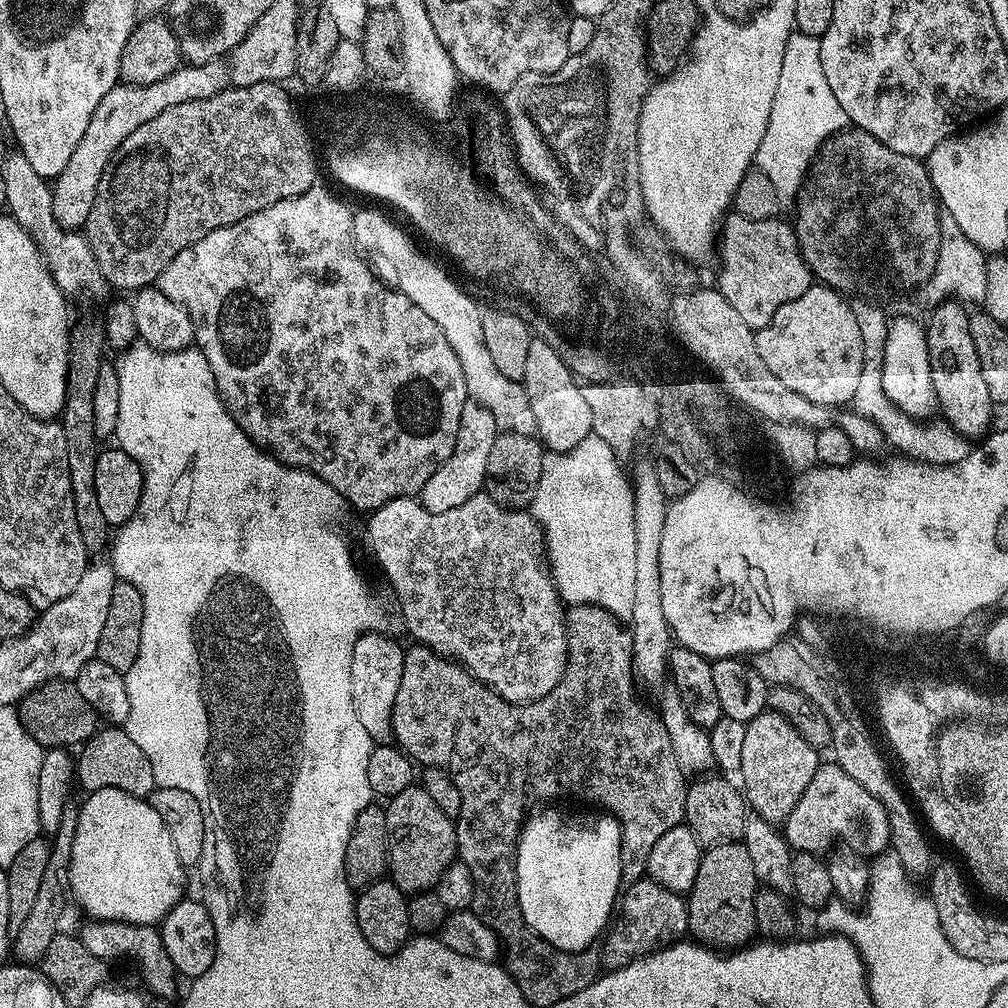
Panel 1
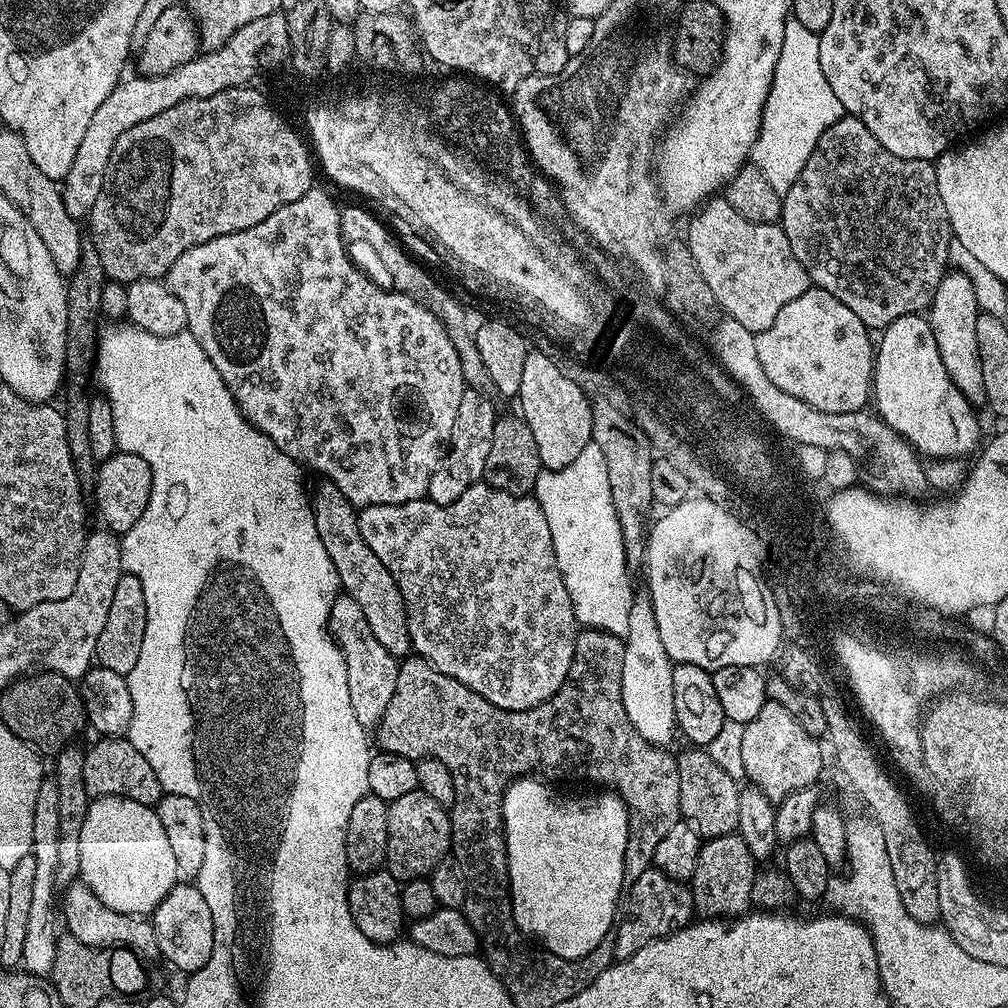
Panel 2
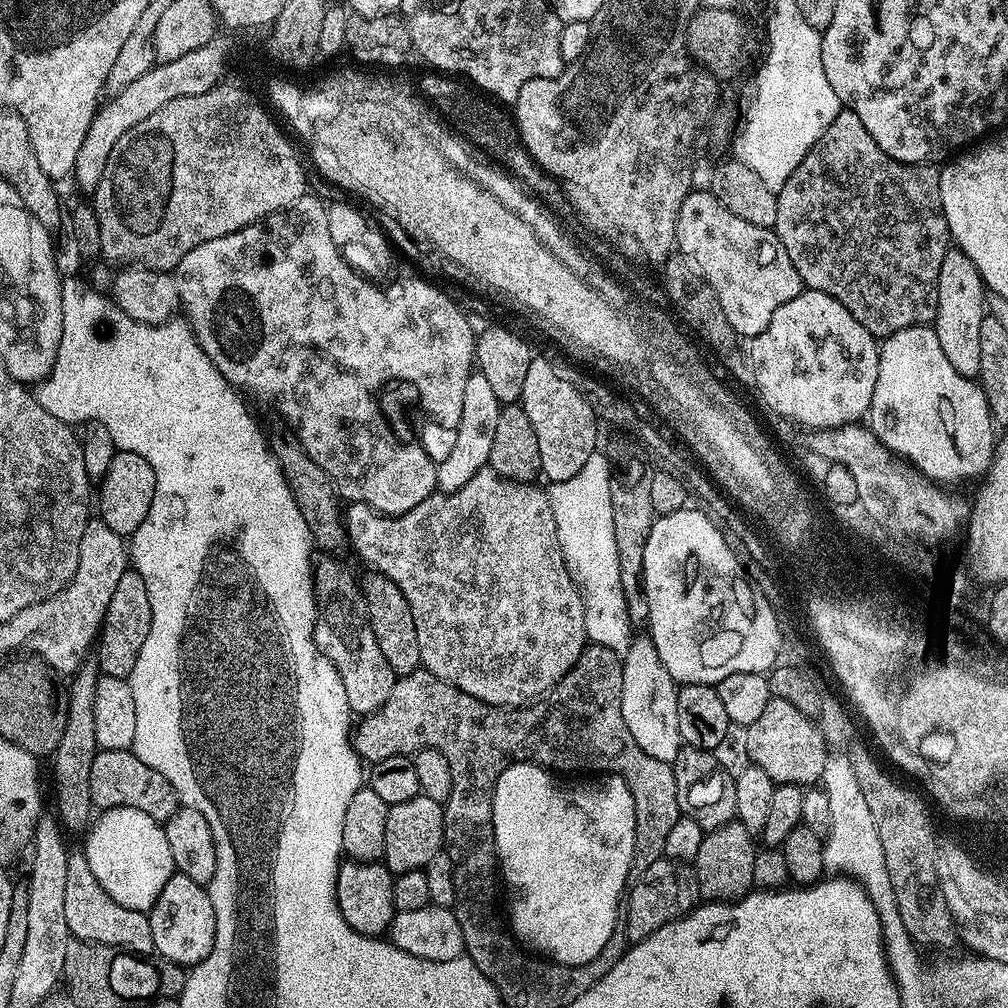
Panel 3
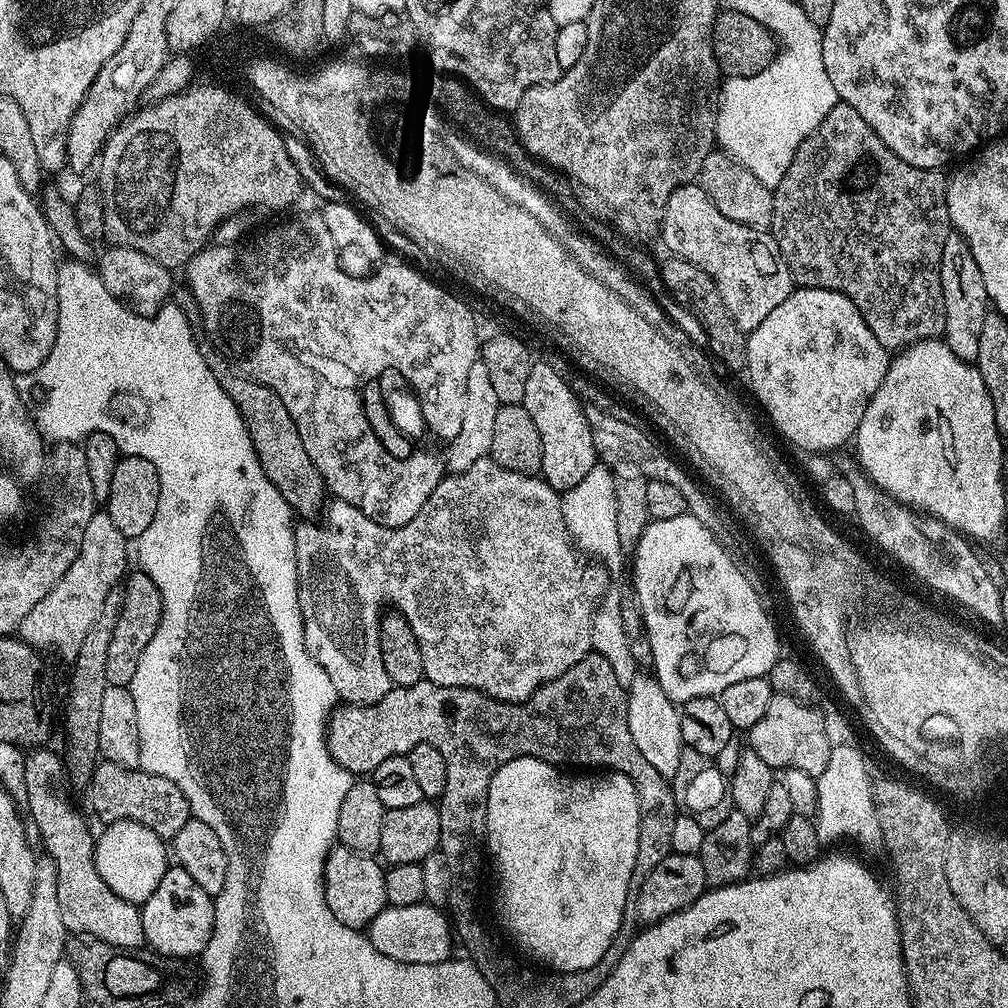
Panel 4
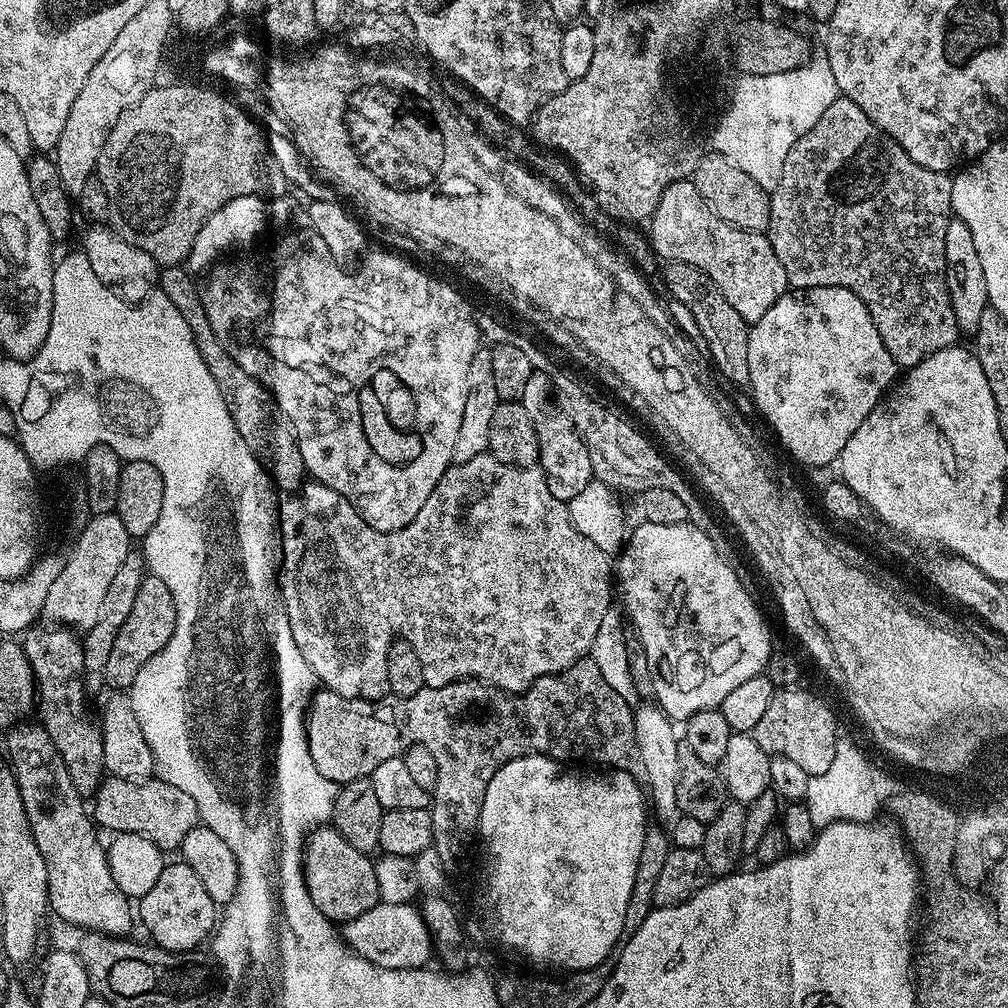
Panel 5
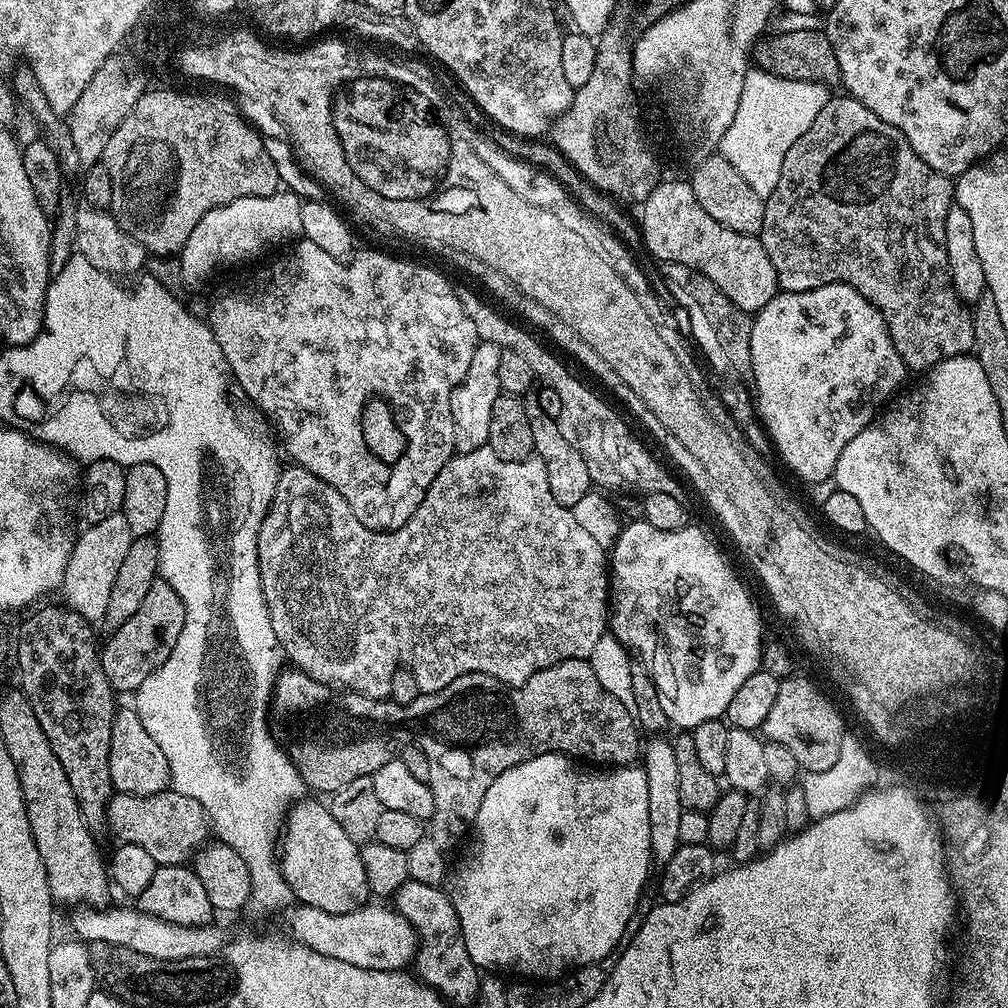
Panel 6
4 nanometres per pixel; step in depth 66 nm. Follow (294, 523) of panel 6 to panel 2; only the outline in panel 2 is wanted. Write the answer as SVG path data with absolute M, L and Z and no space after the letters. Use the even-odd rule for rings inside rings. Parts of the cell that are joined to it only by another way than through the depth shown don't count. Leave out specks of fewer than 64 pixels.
M481 482L481 483L478 483L478 484L475 484L475 485L474 485L474 486L470 486L470 487L469 487L469 488L468 488L468 493L467 493L467 494L466 494L466 495L464 495L464 496L463 496L463 497L462 497L462 498L454 498L454 502L450 502L450 503L449 503L449 504L436 504L436 503L434 503L434 501L433 501L433 500L429 500L429 499L427 499L427 498L421 498L421 499L418 499L418 500L411 500L411 501L410 501L410 502L406 502L406 503L405 503L405 504L365 504L365 505L363 505L363 507L361 507L361 508L360 508L360 509L359 509L359 512L358 512L358 513L359 513L359 524L360 524L360 530L361 530L361 534L362 534L362 538L364 538L364 539L365 539L365 542L366 542L366 545L367 545L367 546L370 546L370 548L371 548L371 550L374 550L374 552L375 552L375 553L376 553L376 555L377 555L377 556L378 556L378 558L380 558L380 559L381 559L381 560L382 560L382 563L383 563L383 565L384 565L384 566L386 566L386 569L387 569L387 570L388 570L388 571L389 571L389 572L390 572L390 574L392 574L392 575L393 575L393 578L394 578L394 582L396 582L396 583L397 583L397 586L398 586L398 588L399 588L399 589L400 589L400 590L401 590L401 594L402 594L402 598L403 598L403 599L404 599L404 600L405 600L405 608L406 608L406 610L407 610L407 611L408 611L408 628L409 628L409 638L410 638L410 639L411 639L411 640L412 640L412 646L411 646L411 651L412 651L412 652L413 652L413 653L415 653L415 655L417 655L417 656L420 656L420 657L421 657L421 658L423 658L423 659L424 659L424 660L426 660L426 661L428 661L428 663L429 663L429 664L432 664L432 665L434 665L434 667L436 667L436 668L437 668L437 669L438 669L438 670L439 670L439 672L441 672L441 673L442 673L442 674L446 674L446 675L447 675L447 676L449 676L449 677L450 677L450 678L454 678L454 679L455 679L455 680L457 680L457 681L458 681L458 682L462 682L462 686L470 686L470 690L474 690L474 694L482 694L482 698L486 698L486 702L490 702L490 703L491 703L491 704L493 704L493 705L494 705L494 706L498 706L498 707L499 707L499 708L501 708L501 709L502 709L502 710L510 710L510 711L511 711L511 712L514 712L514 711L516 711L516 709L517 709L517 707L519 707L519 708L521 708L521 709L522 709L522 710L530 710L530 709L531 709L531 708L533 708L533 707L534 707L534 706L538 706L538 705L539 705L539 704L541 704L541 703L542 703L542 702L546 702L546 701L547 701L547 700L548 700L548 698L549 698L549 693L554 693L554 692L557 692L557 690L559 690L559 689L560 689L560 684L561 684L561 683L562 683L562 682L566 682L566 674L567 674L567 673L568 673L568 671L569 671L569 670L570 670L570 666L571 666L571 665L572 665L572 662L571 662L571 660L572 660L572 659L573 659L573 658L574 658L574 646L575 646L575 645L576 645L576 633L577 633L577 631L578 631L578 625L577 625L577 622L576 622L576 615L575 615L575 614L574 614L574 606L573 606L573 605L572 605L572 603L571 603L571 602L570 602L570 594L569 594L569 593L568 593L568 591L567 591L567 590L566 590L566 582L562 582L562 574L561 574L561 573L560 573L560 571L559 571L559 570L558 570L558 562L557 562L557 561L556 561L556 555L555 555L555 554L554 554L554 538L550 538L550 537L549 537L549 536L548 536L548 535L549 535L549 534L550 534L550 522L546 522L546 514L542 514L542 506L541 506L541 505L540 505L540 504L539 504L539 502L538 502L538 501L536 501L536 497L535 497L535 495L532 495L532 494L529 494L529 495L527 495L527 496L515 496L515 495L514 495L514 494L506 494L506 490L498 490L498 489L497 489L497 488L495 488L495 487L494 487L494 486L490 486L490 485L489 485L489 484L487 484L487 483L486 483L486 482ZM345 594L340 598L328 612L328 631L346 662L346 686L350 690L350 706L354 706L354 718L358 718L365 730L372 730L380 723L382 714L386 714L390 698L394 698L394 686L398 686L400 665L378 639L374 638L358 602ZM492 672L508 672L508 676L509 676L509 678L510 678L510 679L512 679L512 680L520 680L520 679L521 679L521 680L520 680L520 701L516 701L516 684L515 684L515 682L514 682L514 681L512 681L512 680L492 680ZM535 676L537 676L537 678L538 678L538 679L540 679L540 684L541 684L541 686L542 686L542 687L544 687L544 688L548 688L548 689L547 689L547 691L548 691L548 692L549 692L549 693L548 693L548 692L547 692L547 691L545 691L545 692L543 692L543 690L542 690L542 689L540 689L540 688L539 688L539 686L538 686L538 685L536 685L536 680L535 680Z

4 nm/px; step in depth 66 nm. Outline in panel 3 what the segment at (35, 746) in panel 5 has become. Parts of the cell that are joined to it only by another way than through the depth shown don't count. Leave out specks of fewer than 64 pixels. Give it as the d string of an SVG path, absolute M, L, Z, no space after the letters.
M80 850L69 855L66 866L66 926L77 940L105 944L140 958L151 957L156 951L147 915L114 902L114 898L106 894L98 878L94 878L94 870L90 870L90 862Z

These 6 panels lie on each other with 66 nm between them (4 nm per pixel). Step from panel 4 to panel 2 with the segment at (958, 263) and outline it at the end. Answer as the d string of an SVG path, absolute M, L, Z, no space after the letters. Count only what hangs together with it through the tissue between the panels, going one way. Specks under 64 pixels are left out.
M957 270L945 271L942 282L938 282L938 290L932 299L932 306L927 313L930 326L934 330L934 342L938 342L938 354L942 354L942 366L946 366L946 374L962 390L962 394L973 406L980 406L985 403L984 383L982 382L982 358L978 354L978 318L981 308L974 294L974 285L970 278Z

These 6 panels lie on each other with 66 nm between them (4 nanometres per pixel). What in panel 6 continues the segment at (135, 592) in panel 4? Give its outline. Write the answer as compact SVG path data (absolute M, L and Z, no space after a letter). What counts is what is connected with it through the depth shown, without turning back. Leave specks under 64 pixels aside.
M157 578L150 586L150 591L146 594L142 606L138 606L135 614L130 614L118 630L114 630L107 637L109 640L103 641L100 653L100 669L106 674L110 686L117 693L135 693L136 689L170 658L170 650L174 650L174 642L178 642L178 634L182 634L184 625L184 603L182 598L165 580Z

